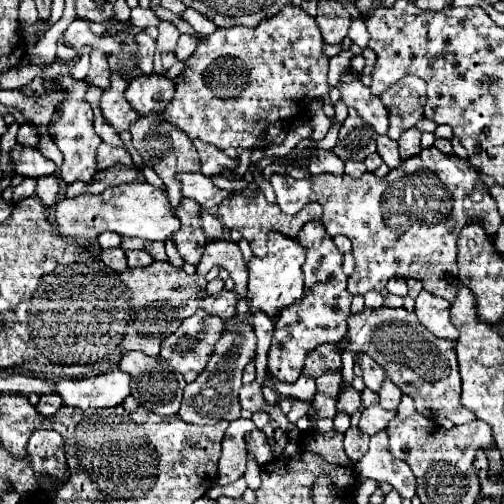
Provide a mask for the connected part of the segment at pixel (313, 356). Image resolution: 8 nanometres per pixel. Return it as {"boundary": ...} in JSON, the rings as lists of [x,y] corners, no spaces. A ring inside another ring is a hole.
{"boundary":[[[322,344],[306,356],[306,366],[304,366],[302,374],[318,378],[324,372],[336,372],[340,368],[342,368],[342,358],[340,358],[338,346],[336,344]]]}

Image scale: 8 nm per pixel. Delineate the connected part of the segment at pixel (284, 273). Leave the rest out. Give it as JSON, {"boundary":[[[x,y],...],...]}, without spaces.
{"boundary":[[[280,232],[268,234],[268,254],[262,258],[254,256],[248,262],[250,282],[248,282],[246,300],[250,304],[250,312],[248,312],[250,316],[254,316],[260,310],[266,316],[274,318],[282,308],[300,302],[300,298],[304,296],[304,274],[302,274],[304,256],[306,250],[298,244],[298,240],[292,240]]]}

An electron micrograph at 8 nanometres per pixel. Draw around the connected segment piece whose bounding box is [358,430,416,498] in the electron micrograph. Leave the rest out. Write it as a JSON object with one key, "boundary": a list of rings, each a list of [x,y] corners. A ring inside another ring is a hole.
{"boundary":[[[384,430],[370,439],[368,454],[358,462],[358,474],[362,478],[388,482],[402,498],[412,498],[416,494],[416,478],[412,470],[408,464],[388,454],[388,435]]]}

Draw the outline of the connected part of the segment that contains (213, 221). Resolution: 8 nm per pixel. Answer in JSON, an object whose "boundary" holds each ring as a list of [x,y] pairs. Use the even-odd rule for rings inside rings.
{"boundary":[[[200,210],[200,218],[202,218],[202,228],[204,228],[204,232],[206,232],[210,238],[218,238],[218,236],[224,234],[222,222],[220,222],[214,214],[210,214],[210,212],[206,212],[206,210]]]}

